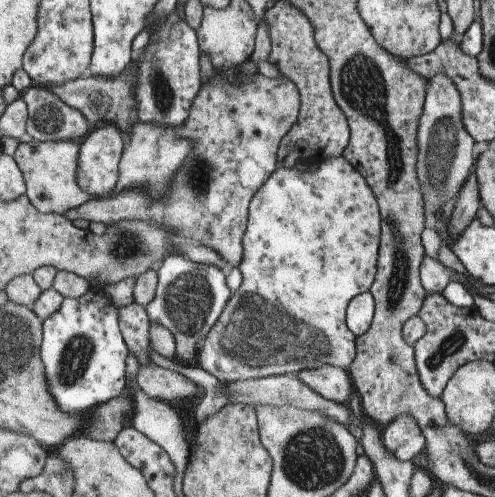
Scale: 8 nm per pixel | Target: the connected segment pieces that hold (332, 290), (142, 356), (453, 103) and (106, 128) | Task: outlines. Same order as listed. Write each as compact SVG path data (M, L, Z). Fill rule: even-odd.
M342 155L322 161L320 166L312 172L299 171L294 167L287 168L283 165L279 167L260 188L260 191L256 192L248 208L248 222L244 230L244 238L242 238L244 252L242 252L240 266L237 267L242 272L244 280L240 288L232 294L232 298L228 300L228 306L224 308L214 328L208 332L206 340L199 343L200 352L196 356L197 362L193 365L216 376L220 382L246 381L282 374L296 377L296 374L302 370L320 368L324 364L347 370L356 358L357 344L357 337L346 325L347 307L356 296L371 290L377 270L380 238L381 219L376 198L362 174Z
M134 302L118 308L119 328L130 354L144 366L150 359L150 320L144 306Z
M446 72L432 76L428 91L416 136L416 174L422 188L425 215L432 217L438 212L453 210L456 194L474 169L476 159L473 150L474 138L464 126L462 96L452 78L448 78Z
M104 123L91 127L87 137L81 141L76 180L84 188L84 192L88 192L90 196L108 197L108 194L112 194L112 190L116 188L119 163L125 146L122 132L118 126Z

